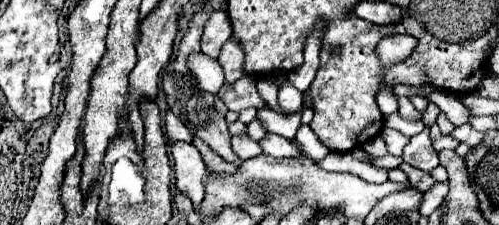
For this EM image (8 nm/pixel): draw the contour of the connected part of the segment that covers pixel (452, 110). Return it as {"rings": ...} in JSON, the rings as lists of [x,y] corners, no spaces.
{"rings":[[[425,84],[425,86],[431,88],[431,92],[427,94],[427,100],[433,102],[433,104],[437,104],[439,110],[445,112],[445,116],[447,116],[455,126],[461,126],[461,124],[465,124],[465,122],[469,120],[471,114],[469,114],[469,110],[459,102],[459,98],[449,96],[447,92],[441,92],[441,90],[437,90],[437,88],[431,86],[431,84]]]}

